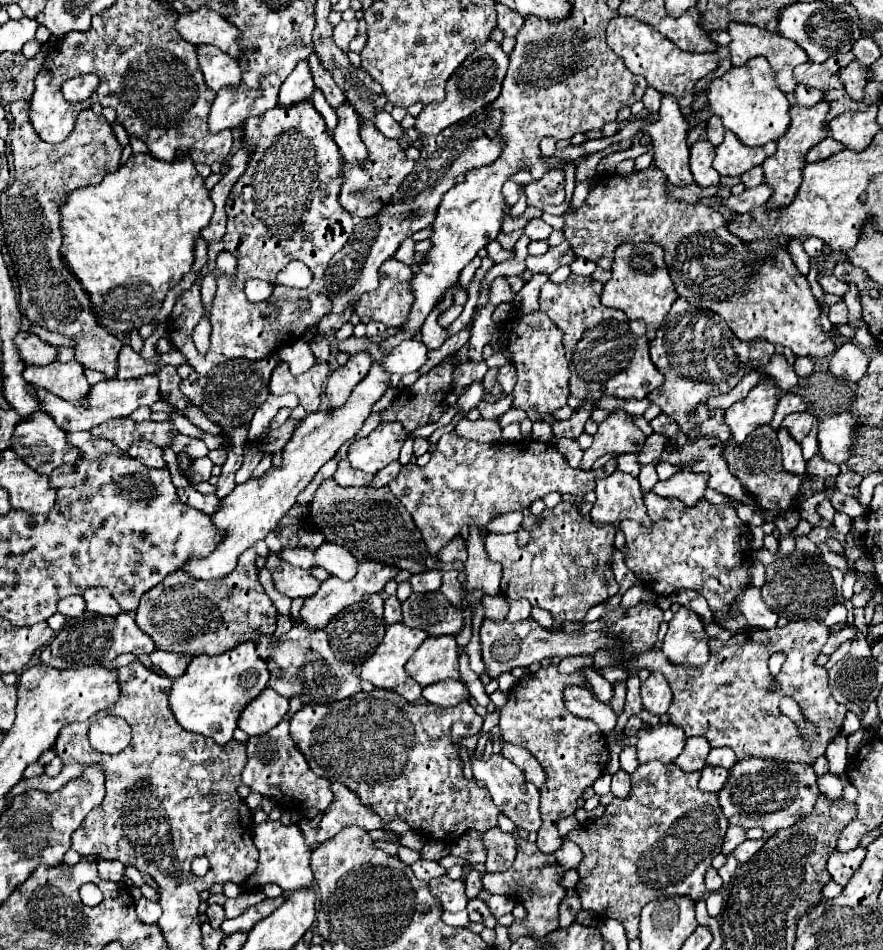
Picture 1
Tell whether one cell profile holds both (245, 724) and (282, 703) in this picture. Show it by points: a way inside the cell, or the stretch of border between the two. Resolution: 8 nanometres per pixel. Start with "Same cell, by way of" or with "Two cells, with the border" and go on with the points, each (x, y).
Same cell, by way of (253, 722), (271, 705)

